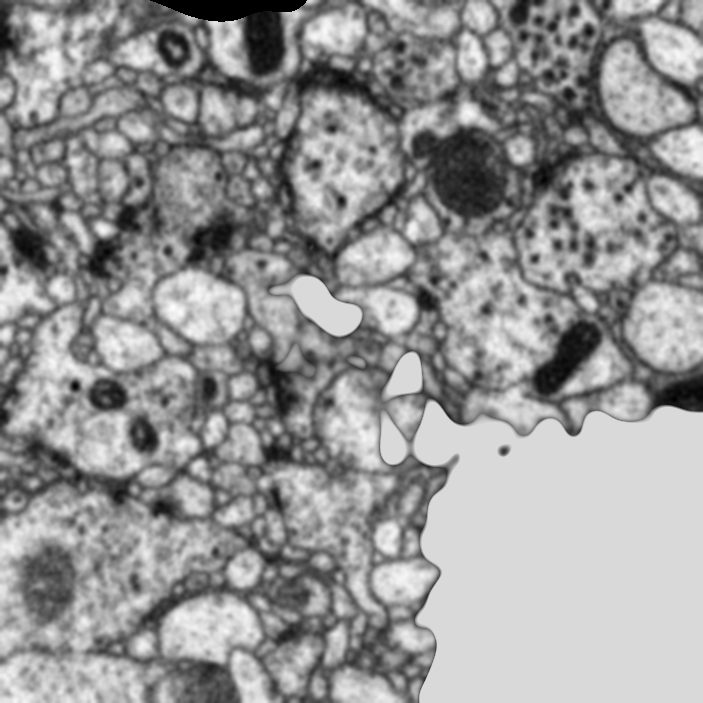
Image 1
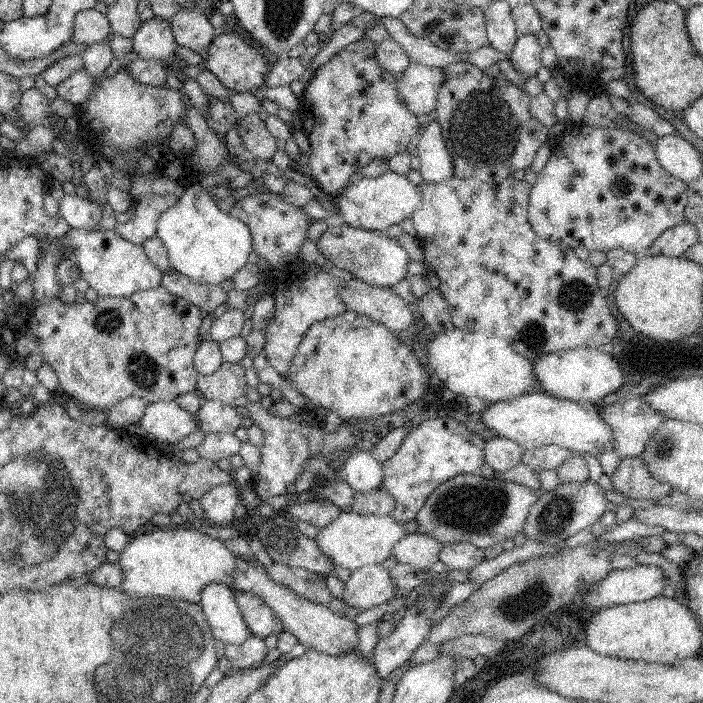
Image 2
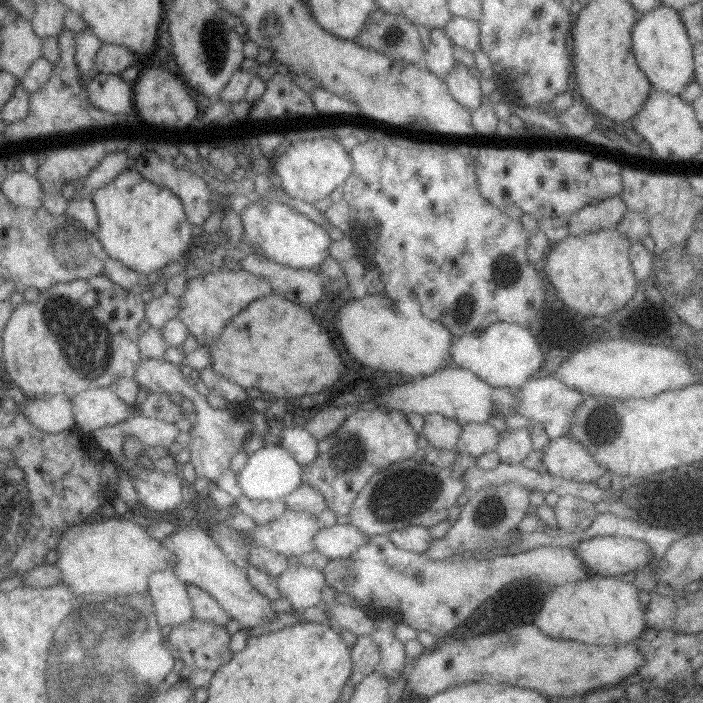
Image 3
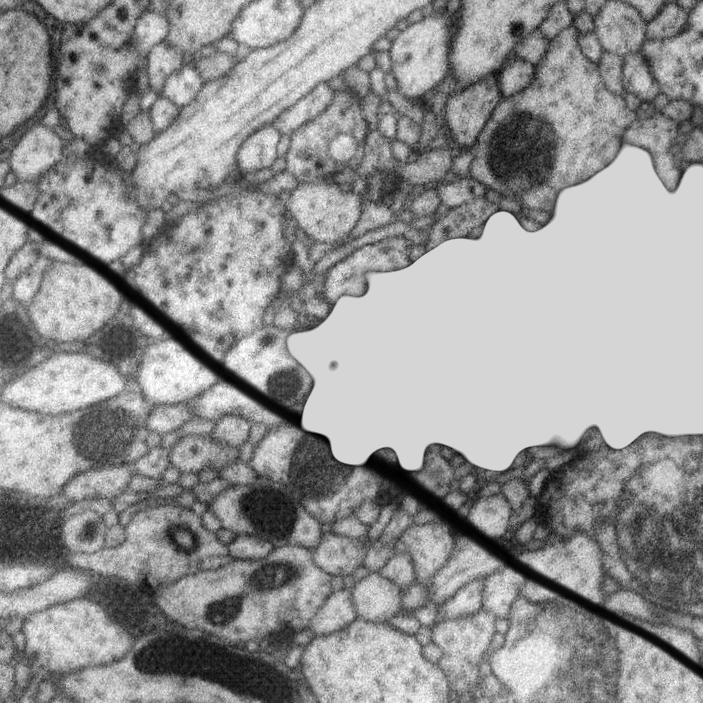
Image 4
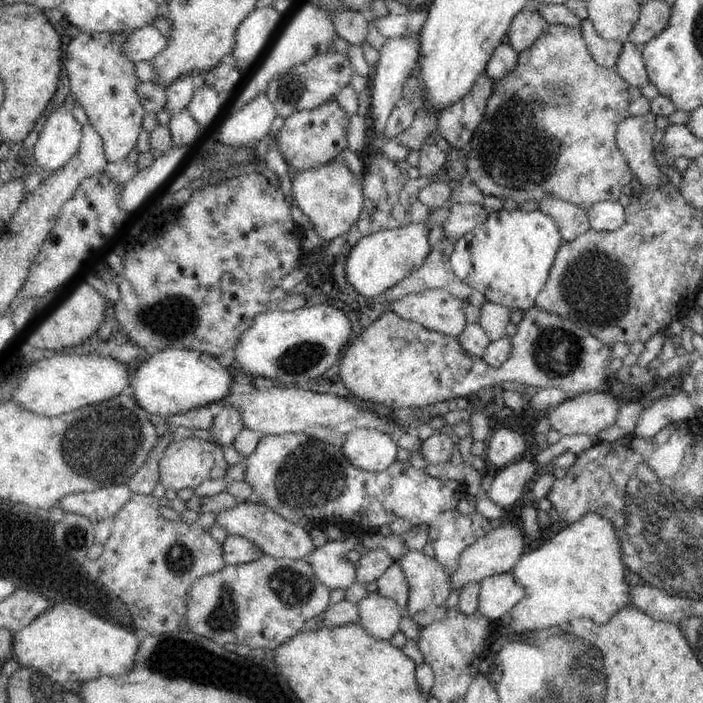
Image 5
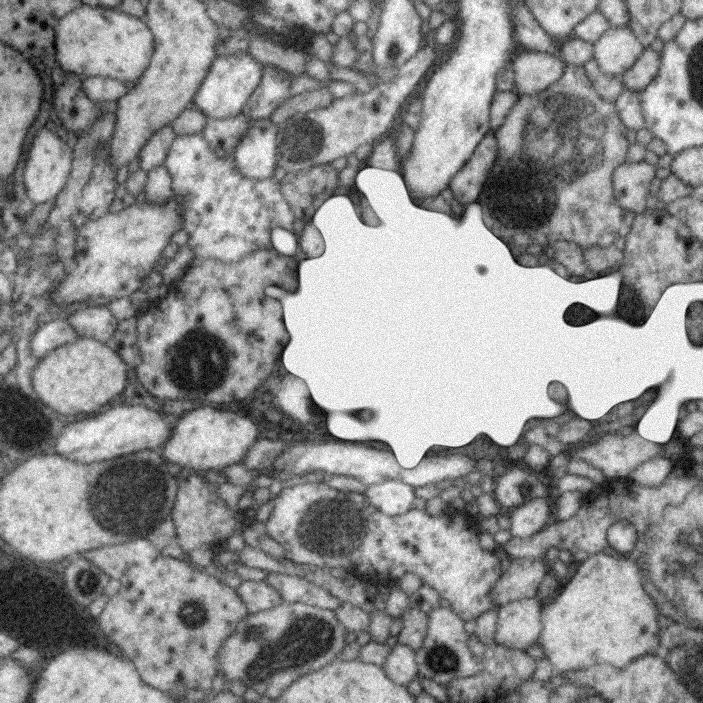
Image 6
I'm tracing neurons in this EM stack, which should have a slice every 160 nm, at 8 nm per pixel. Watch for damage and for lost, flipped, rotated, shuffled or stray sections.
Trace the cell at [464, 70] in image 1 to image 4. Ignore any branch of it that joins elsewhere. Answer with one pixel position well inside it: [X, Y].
[183, 86]

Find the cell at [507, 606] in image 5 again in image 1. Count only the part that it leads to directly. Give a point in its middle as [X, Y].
[252, 688]

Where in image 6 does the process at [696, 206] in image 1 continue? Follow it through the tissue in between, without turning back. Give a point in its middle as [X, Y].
[51, 165]

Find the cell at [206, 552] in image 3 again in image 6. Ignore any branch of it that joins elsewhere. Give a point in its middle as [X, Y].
[524, 577]

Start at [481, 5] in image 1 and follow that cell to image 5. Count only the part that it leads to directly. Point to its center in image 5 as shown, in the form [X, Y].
[144, 45]

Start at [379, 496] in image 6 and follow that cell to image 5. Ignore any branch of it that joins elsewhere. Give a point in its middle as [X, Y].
[371, 450]

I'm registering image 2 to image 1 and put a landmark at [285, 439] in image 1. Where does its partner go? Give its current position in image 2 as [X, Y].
[281, 376]

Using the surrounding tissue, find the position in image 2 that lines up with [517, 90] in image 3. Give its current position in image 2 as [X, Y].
[581, 88]

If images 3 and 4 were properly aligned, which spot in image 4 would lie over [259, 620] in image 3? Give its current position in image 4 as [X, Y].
[404, 621]

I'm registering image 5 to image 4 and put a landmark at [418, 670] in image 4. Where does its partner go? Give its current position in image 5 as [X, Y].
[410, 680]

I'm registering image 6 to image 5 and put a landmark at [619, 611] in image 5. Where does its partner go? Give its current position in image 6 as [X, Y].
[628, 646]

